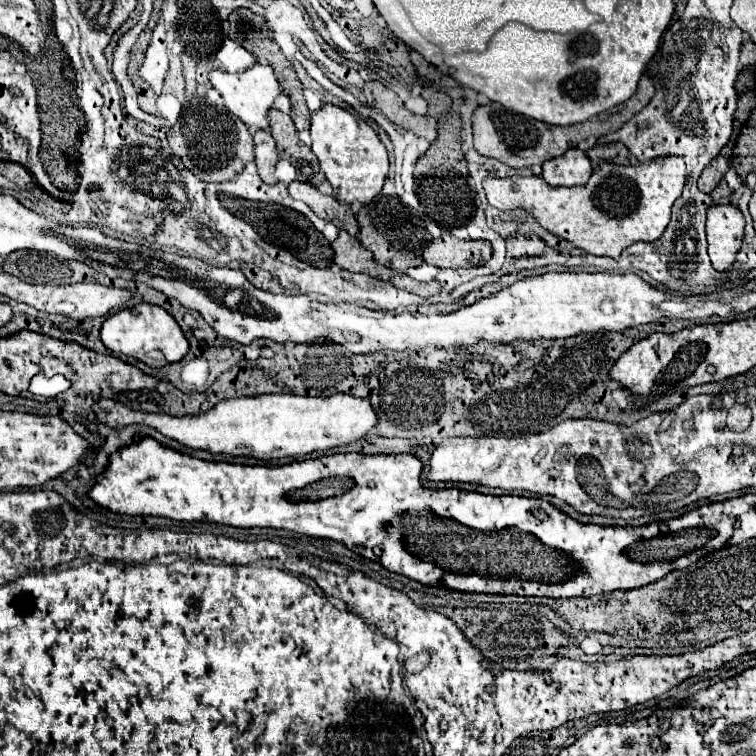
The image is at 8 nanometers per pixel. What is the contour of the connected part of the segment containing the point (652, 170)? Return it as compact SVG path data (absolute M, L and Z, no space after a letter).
M665 156L663 160L651 160L651 164L635 164L635 166L619 166L601 162L593 166L593 176L585 186L579 188L551 188L541 178L529 176L529 178L487 178L483 180L487 202L499 210L513 210L513 208L525 208L531 212L537 222L547 228L549 232L573 242L575 246L583 248L589 254L595 256L609 256L619 258L621 252L635 244L635 242L655 242L665 232L669 220L671 220L671 206L681 196L685 186L685 164L677 156Z

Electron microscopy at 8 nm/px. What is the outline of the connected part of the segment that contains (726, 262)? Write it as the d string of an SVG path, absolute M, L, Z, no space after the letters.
M733 204L711 206L707 212L707 242L709 258L715 270L725 272L735 262L741 248L745 218Z

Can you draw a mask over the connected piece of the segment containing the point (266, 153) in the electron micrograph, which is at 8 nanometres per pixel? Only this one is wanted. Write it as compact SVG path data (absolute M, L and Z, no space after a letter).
M259 130L255 134L255 164L259 168L259 176L265 184L275 184L275 164L279 160L275 140L269 132Z

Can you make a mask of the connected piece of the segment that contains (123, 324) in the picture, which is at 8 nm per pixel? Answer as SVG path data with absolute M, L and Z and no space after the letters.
M137 304L135 308L125 308L123 312L107 318L101 326L101 340L105 348L117 354L133 356L153 368L179 362L189 352L189 342L183 336L179 324L173 320L171 314L153 304Z

